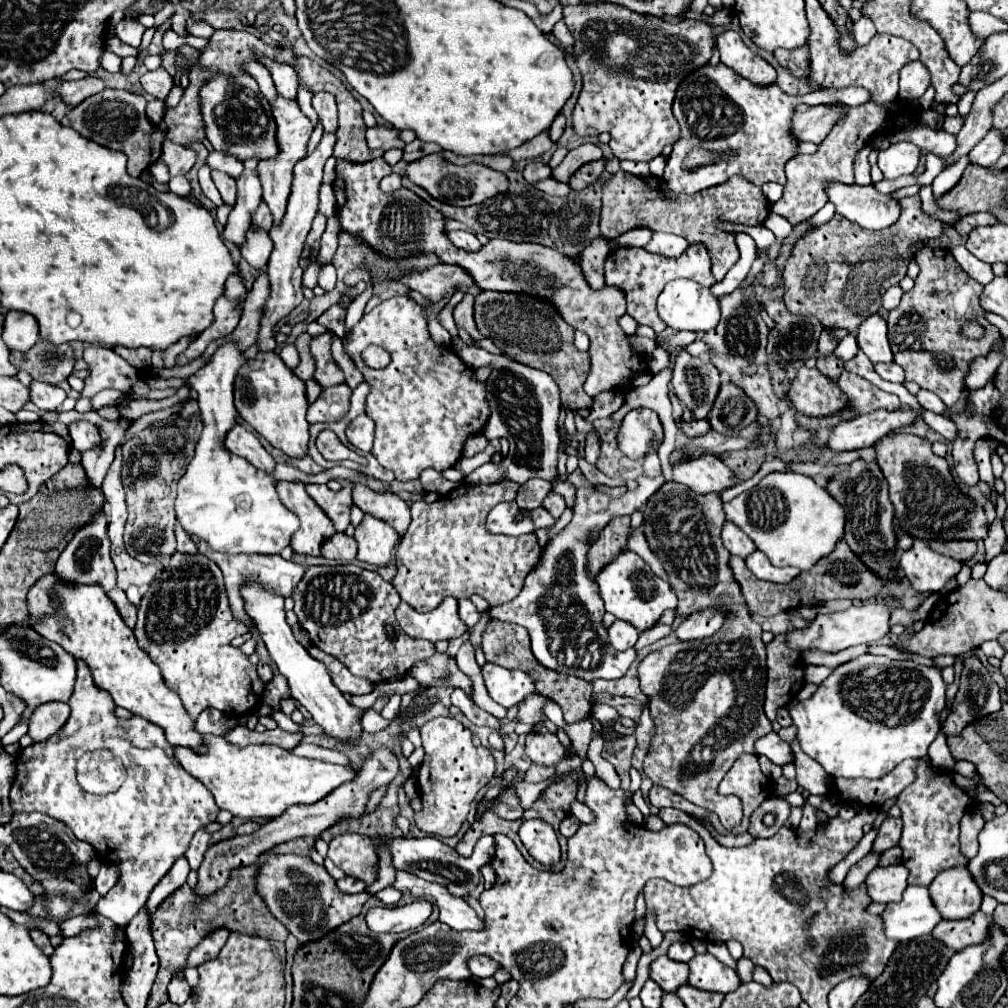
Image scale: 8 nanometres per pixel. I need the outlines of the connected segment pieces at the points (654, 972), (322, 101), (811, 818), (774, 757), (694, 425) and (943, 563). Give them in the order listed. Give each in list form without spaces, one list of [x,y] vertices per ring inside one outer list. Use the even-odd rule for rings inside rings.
[[[658,956],[650,964],[650,978],[658,982],[664,992],[676,992],[678,986],[688,982],[688,964],[670,960],[668,956]]]
[[[318,92],[312,96],[312,108],[316,110],[320,124],[324,126],[324,134],[332,134],[338,128],[336,100],[328,92]]]
[[[806,802],[804,804],[804,818],[800,822],[800,830],[814,830],[816,828],[816,816],[814,816],[814,808]]]
[[[772,730],[770,734],[758,738],[756,744],[754,744],[754,750],[756,750],[758,754],[768,756],[774,764],[780,764],[780,766],[782,766],[782,764],[788,764],[790,758],[792,758],[790,746],[788,746],[774,730]]]
[[[692,420],[688,424],[682,422],[682,432],[690,438],[698,438],[698,436],[704,436],[708,434],[712,428],[710,428],[710,422],[708,420]]]
[[[914,540],[912,548],[902,552],[900,568],[918,592],[938,592],[960,572],[960,562],[930,550],[922,540]]]

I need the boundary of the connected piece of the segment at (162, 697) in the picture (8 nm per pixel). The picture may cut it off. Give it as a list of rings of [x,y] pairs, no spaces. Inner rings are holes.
[[[54,572],[52,574],[44,574],[28,590],[26,604],[28,604],[28,624],[40,636],[60,644],[74,658],[84,660],[88,664],[90,672],[92,672],[94,684],[98,688],[108,690],[112,700],[116,702],[116,706],[122,706],[122,708],[130,710],[132,714],[142,716],[148,722],[164,728],[166,738],[168,738],[170,744],[180,744],[180,746],[188,746],[188,748],[200,750],[200,734],[194,730],[194,720],[190,720],[186,716],[186,710],[182,708],[182,702],[180,702],[178,694],[172,692],[170,688],[166,688],[166,684],[162,680],[162,674],[160,674],[160,668],[150,660],[150,656],[146,656],[146,652],[142,652],[138,648],[132,630],[124,624],[124,620],[120,618],[118,610],[114,608],[114,602],[108,598],[108,594],[102,590],[100,584],[66,582],[66,580],[58,578]]]

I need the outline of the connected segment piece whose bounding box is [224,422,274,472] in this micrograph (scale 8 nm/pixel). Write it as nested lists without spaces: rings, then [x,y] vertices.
[[[240,422],[234,424],[234,428],[226,434],[224,446],[232,454],[246,458],[248,462],[252,462],[260,470],[268,470],[270,472],[274,468],[274,458],[264,450],[264,446],[254,436],[254,432],[250,432],[248,428],[244,428]]]

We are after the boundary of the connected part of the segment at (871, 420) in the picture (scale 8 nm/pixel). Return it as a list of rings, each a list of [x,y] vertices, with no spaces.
[[[878,410],[866,416],[858,416],[858,420],[848,420],[832,428],[824,448],[832,454],[840,454],[846,450],[862,450],[866,446],[872,446],[884,434],[896,432],[896,428],[912,424],[914,420],[916,420],[916,414],[912,410],[908,412]]]

